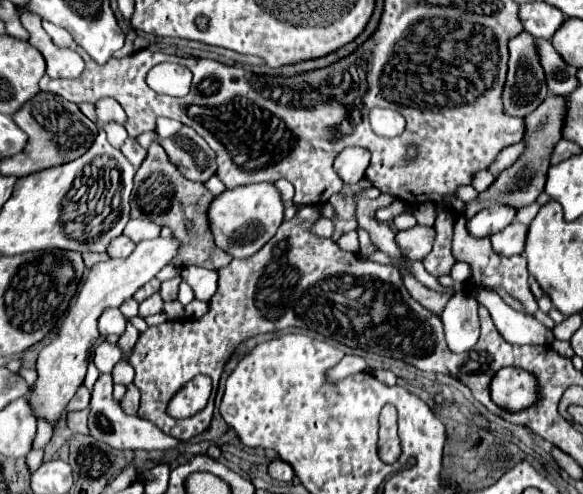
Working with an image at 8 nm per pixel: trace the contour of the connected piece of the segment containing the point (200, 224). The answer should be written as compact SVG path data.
M152 143L148 147L148 155L134 177L134 191L132 191L132 219L148 219L158 223L160 227L170 227L174 237L180 239L182 249L180 255L172 261L176 267L198 265L206 269L226 267L232 261L232 255L218 249L214 243L214 235L208 223L208 207L214 195L206 189L204 183L188 181L180 175L180 171L170 163L166 151Z

